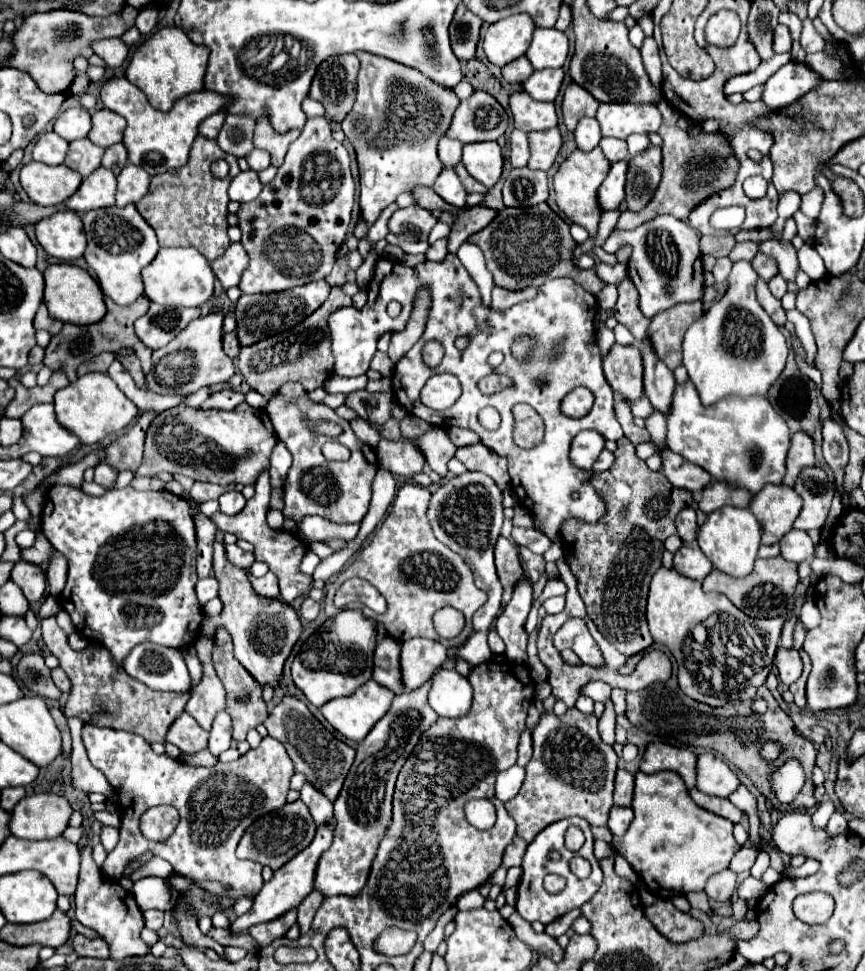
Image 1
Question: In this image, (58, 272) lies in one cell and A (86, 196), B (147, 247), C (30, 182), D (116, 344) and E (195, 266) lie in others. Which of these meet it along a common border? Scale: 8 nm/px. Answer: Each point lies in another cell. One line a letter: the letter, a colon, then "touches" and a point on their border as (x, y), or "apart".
A: apart
B: touches (100, 287)
C: apart
D: touches (86, 324)
E: apart

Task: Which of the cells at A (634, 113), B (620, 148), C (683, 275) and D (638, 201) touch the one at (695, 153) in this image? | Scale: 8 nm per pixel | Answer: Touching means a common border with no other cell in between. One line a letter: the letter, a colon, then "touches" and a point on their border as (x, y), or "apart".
A: touches (661, 116)
B: apart
C: touches (652, 220)
D: touches (657, 187)

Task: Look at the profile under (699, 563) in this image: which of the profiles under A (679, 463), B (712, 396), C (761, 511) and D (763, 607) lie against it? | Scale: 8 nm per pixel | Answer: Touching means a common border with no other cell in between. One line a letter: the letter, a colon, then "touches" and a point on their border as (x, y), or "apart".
A: apart
B: apart
C: apart
D: touches (706, 574)

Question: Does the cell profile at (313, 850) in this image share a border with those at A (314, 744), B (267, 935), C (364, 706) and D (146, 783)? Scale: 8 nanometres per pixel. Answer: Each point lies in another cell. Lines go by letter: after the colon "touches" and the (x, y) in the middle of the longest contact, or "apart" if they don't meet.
A: apart
B: touches (271, 920)
C: apart
D: touches (259, 890)

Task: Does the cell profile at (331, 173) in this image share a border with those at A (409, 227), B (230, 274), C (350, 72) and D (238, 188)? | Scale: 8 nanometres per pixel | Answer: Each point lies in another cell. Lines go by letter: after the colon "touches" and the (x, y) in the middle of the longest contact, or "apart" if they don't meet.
A: apart
B: touches (248, 262)
C: touches (329, 118)
D: touches (254, 198)

